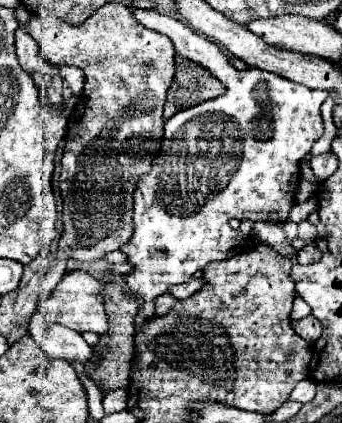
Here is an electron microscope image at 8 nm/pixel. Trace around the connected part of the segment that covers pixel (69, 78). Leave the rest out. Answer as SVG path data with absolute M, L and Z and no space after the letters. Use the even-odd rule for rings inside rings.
M64 66L59 68L59 75L67 81L75 96L81 95L85 84L84 72L79 67L69 67L69 70L64 70Z

